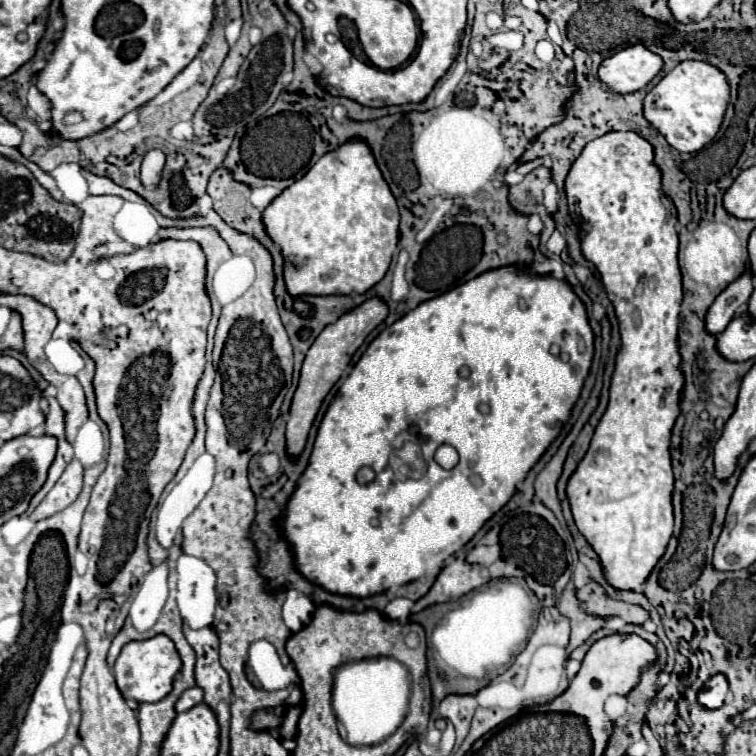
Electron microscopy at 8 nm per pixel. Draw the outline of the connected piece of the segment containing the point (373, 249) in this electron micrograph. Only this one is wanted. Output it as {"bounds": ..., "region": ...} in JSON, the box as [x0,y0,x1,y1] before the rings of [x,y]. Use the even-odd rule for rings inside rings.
{"bounds":[263,141,399,299],"region":[[[349,141],[321,157],[301,181],[295,181],[269,203],[263,211],[263,225],[273,243],[281,247],[285,287],[295,299],[303,295],[367,293],[385,277],[399,239],[397,201],[381,177],[373,153],[369,153],[369,147],[361,145],[361,141]]]}

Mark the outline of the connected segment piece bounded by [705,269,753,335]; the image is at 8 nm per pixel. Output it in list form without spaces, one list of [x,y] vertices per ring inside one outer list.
[[[747,269],[737,281],[733,281],[723,293],[717,295],[705,317],[705,331],[711,335],[719,335],[735,317],[735,313],[743,305],[747,305],[751,293],[753,293],[753,275]]]

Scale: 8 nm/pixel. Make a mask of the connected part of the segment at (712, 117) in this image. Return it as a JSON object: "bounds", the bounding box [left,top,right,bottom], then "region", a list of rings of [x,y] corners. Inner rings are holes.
{"bounds":[643,61,729,153],"region":[[[683,61],[647,93],[643,101],[643,115],[673,149],[681,153],[695,153],[717,135],[727,103],[729,83],[719,69],[705,65],[705,61]]]}

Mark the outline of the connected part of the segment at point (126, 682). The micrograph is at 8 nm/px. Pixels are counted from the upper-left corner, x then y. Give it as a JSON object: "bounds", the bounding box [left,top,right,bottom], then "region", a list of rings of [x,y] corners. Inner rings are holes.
{"bounds":[113,635,181,703],"region":[[[155,635],[147,641],[131,641],[127,643],[115,665],[113,665],[113,675],[117,689],[125,699],[135,699],[137,703],[157,703],[161,701],[173,687],[173,679],[181,669],[181,659],[177,657],[177,649],[173,641],[165,635]]]}

